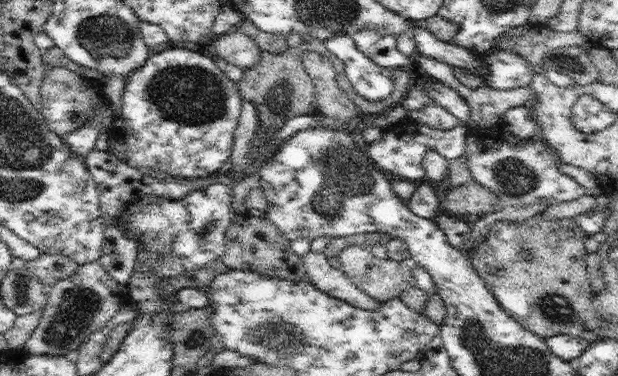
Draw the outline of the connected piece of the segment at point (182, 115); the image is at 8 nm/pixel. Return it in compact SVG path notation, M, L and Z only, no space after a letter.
M170 47L151 53L146 63L125 78L120 113L109 128L109 151L130 167L149 167L171 173L179 179L210 176L230 158L234 132L240 121L243 97L237 83L217 67L216 62L198 49Z

